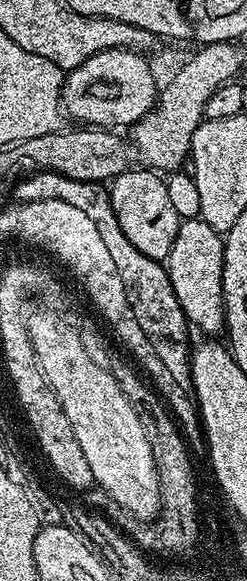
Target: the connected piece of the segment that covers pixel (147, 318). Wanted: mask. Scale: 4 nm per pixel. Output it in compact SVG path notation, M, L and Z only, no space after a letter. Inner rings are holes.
M43 172L31 175L25 178L23 182L17 182L16 186L18 187L19 198L24 198L24 200L54 198L54 196L56 198L66 198L74 206L86 210L88 216L96 218L98 228L102 226L100 232L102 232L104 240L108 240L108 244L112 244L110 252L114 254L114 260L116 260L116 266L120 268L126 290L130 292L128 296L134 298L136 316L138 316L144 332L148 334L148 338L156 346L158 354L162 356L162 360L166 362L166 366L170 368L170 372L178 380L178 384L184 386L186 390L193 390L190 377L192 364L189 355L187 353L179 354L176 351L176 342L186 341L188 333L190 333L188 318L178 304L178 296L174 296L174 288L168 279L167 269L157 259L138 252L138 248L134 248L134 244L130 244L130 240L126 240L126 236L114 216L109 191L98 182L79 182L78 180L70 180L61 174L46 174Z

